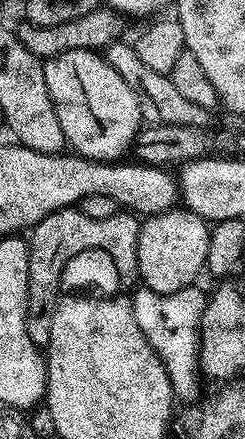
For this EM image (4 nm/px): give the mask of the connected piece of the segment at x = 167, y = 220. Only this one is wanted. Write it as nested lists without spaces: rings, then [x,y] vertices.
[[[175,207],[163,213],[149,214],[138,227],[138,275],[145,288],[157,293],[171,293],[191,288],[198,276],[203,276],[208,255],[210,225],[191,209]]]

